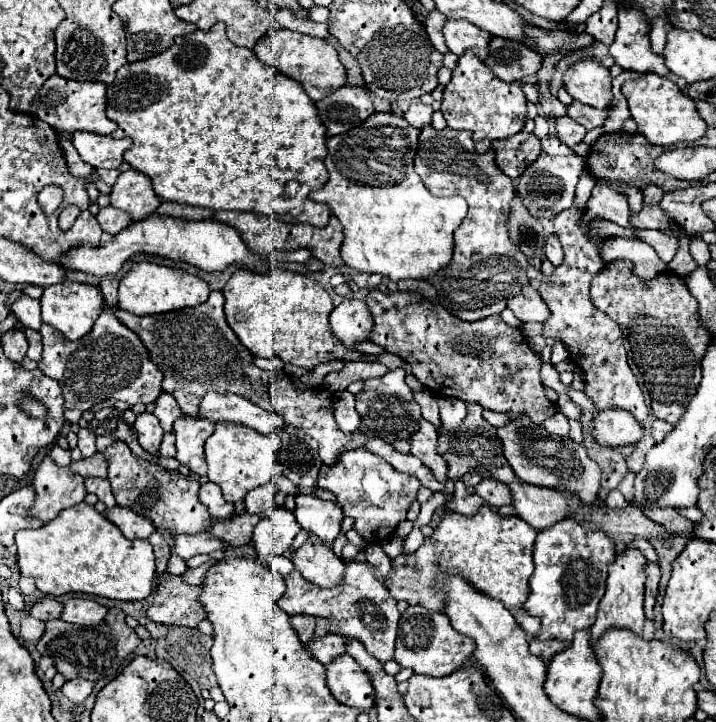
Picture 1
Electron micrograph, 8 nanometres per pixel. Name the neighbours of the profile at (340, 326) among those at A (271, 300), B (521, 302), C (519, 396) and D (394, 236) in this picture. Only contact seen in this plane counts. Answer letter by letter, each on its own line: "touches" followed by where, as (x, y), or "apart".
A: touches (337, 335)
B: apart
C: touches (372, 317)
D: apart

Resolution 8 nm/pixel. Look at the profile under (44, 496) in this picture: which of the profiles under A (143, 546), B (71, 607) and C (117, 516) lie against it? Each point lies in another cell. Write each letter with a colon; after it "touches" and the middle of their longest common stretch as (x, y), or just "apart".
A: touches (61, 511)
B: apart
C: apart

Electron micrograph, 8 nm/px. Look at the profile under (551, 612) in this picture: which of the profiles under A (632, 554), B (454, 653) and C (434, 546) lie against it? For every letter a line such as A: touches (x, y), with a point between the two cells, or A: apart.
A: touches (604, 589)
B: apart
C: touches (529, 589)

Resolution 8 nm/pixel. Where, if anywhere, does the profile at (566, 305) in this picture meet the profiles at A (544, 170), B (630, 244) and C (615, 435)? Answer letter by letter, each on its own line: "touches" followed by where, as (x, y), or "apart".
A: touches (564, 210)
B: touches (600, 254)
C: touches (626, 411)

